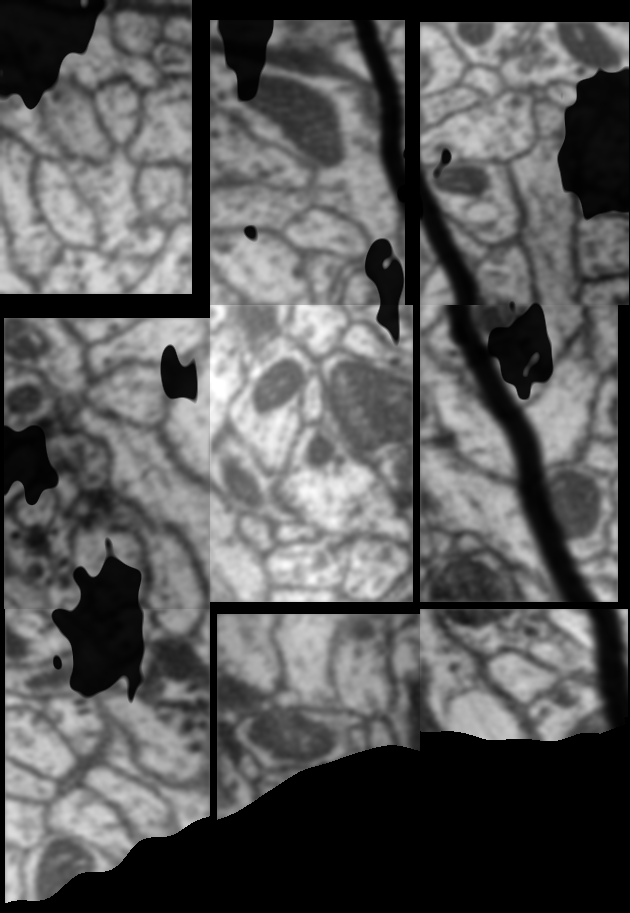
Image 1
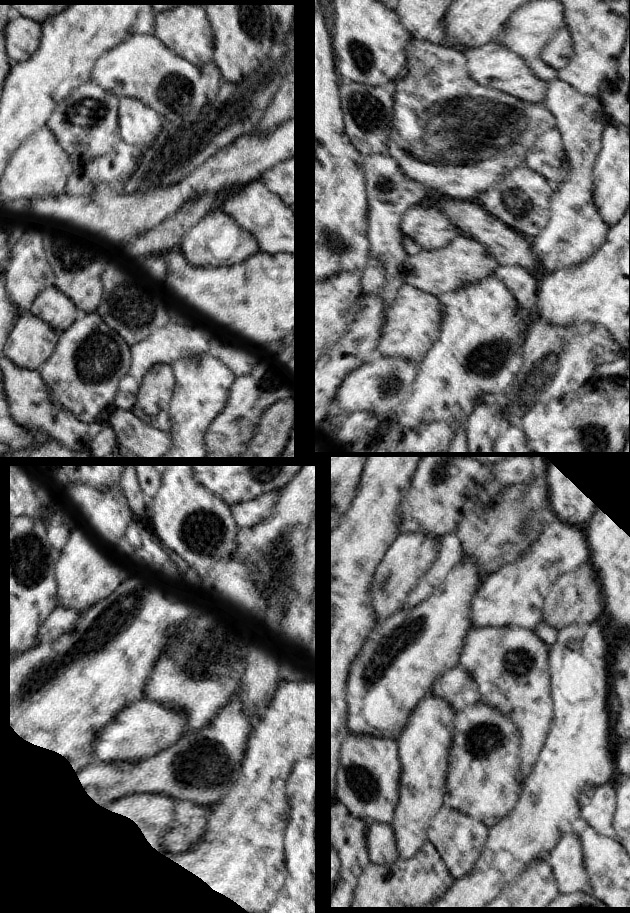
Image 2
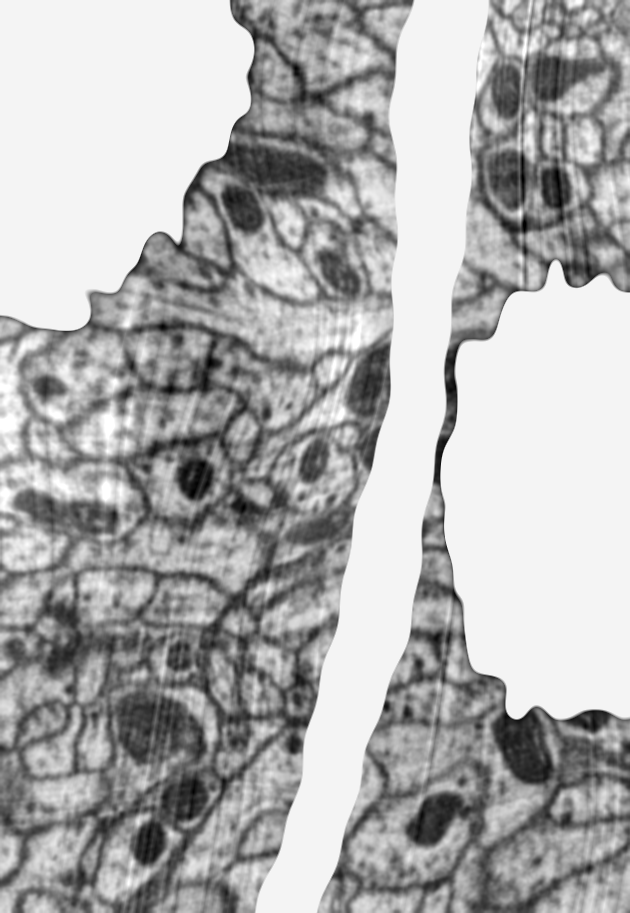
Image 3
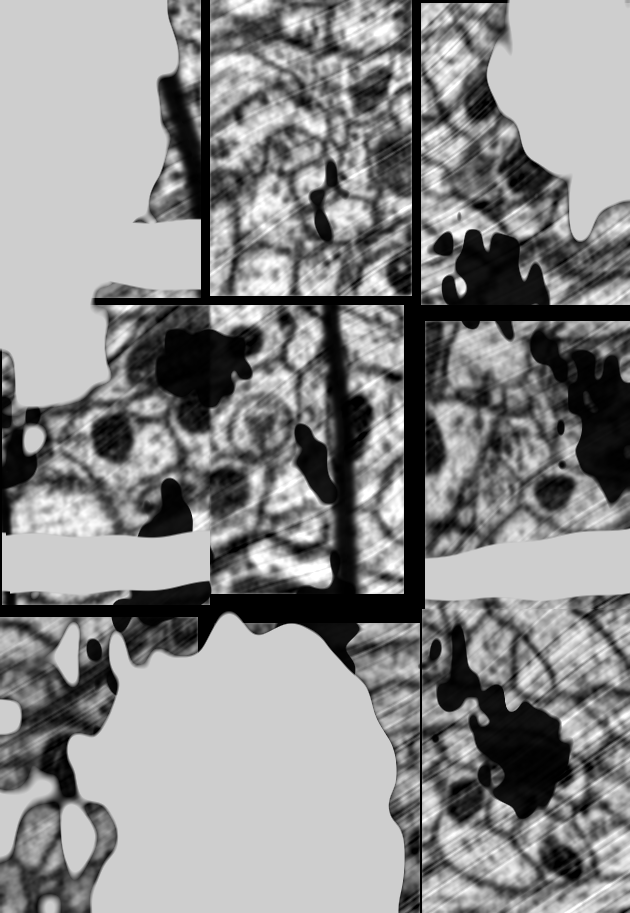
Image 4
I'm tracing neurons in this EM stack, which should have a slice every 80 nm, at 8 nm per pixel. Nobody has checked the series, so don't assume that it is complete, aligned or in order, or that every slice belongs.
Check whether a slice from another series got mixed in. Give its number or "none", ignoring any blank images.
none

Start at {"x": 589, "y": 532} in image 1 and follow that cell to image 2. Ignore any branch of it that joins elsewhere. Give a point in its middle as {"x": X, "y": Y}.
{"x": 27, "y": 273}

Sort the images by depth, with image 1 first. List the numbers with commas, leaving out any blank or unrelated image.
1, 4, 3, 2

